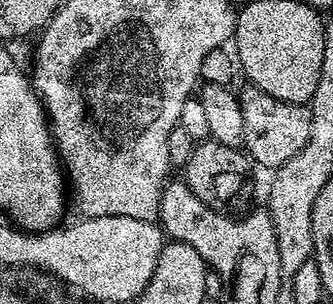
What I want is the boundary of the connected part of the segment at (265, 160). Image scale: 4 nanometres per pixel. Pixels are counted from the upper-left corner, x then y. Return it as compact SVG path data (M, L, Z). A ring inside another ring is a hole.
M247 86L244 92L240 91L238 98L241 106L241 118L243 119L243 144L245 145L245 151L258 167L260 164L261 167L268 168L268 170L277 169L285 162L289 162L289 158L293 158L309 142L311 110L307 104L281 102L254 86Z

